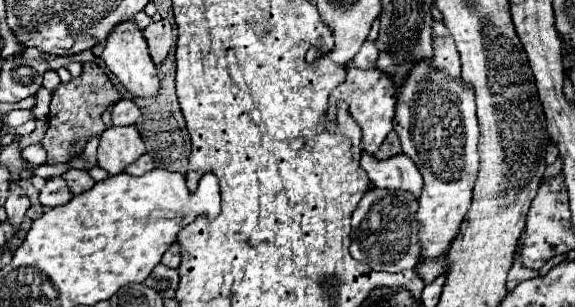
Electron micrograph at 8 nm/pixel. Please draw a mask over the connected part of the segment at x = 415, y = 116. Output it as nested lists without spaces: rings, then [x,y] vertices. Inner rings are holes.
[[[432,65],[414,67],[398,93],[394,131],[400,137],[402,151],[416,163],[424,177],[424,189],[418,209],[418,245],[420,259],[438,259],[446,255],[460,223],[470,209],[472,187],[478,175],[478,139],[474,89],[460,79],[438,73]]]

